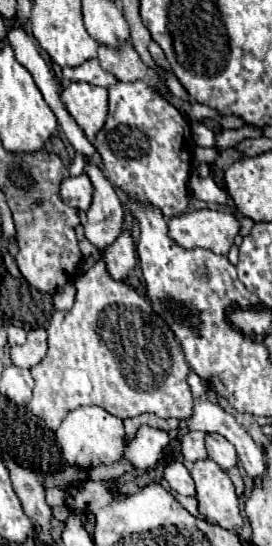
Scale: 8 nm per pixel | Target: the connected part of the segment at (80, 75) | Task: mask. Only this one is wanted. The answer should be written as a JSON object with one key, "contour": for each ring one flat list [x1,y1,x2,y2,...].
{"contour":[[86,60,82,66,78,68,64,68,62,70,64,78,66,80,72,80,72,82,88,82,88,84,96,84,96,86,112,86,116,84,118,80,114,78,114,74,110,74,108,70,102,68,100,60]]}

